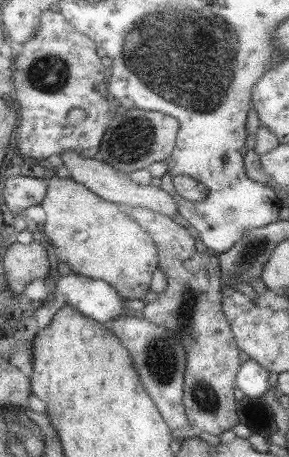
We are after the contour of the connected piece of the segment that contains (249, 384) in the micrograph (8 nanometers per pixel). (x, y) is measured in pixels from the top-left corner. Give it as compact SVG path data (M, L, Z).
M252 358L241 362L236 376L236 387L249 398L264 396L271 386L269 384L269 371Z

